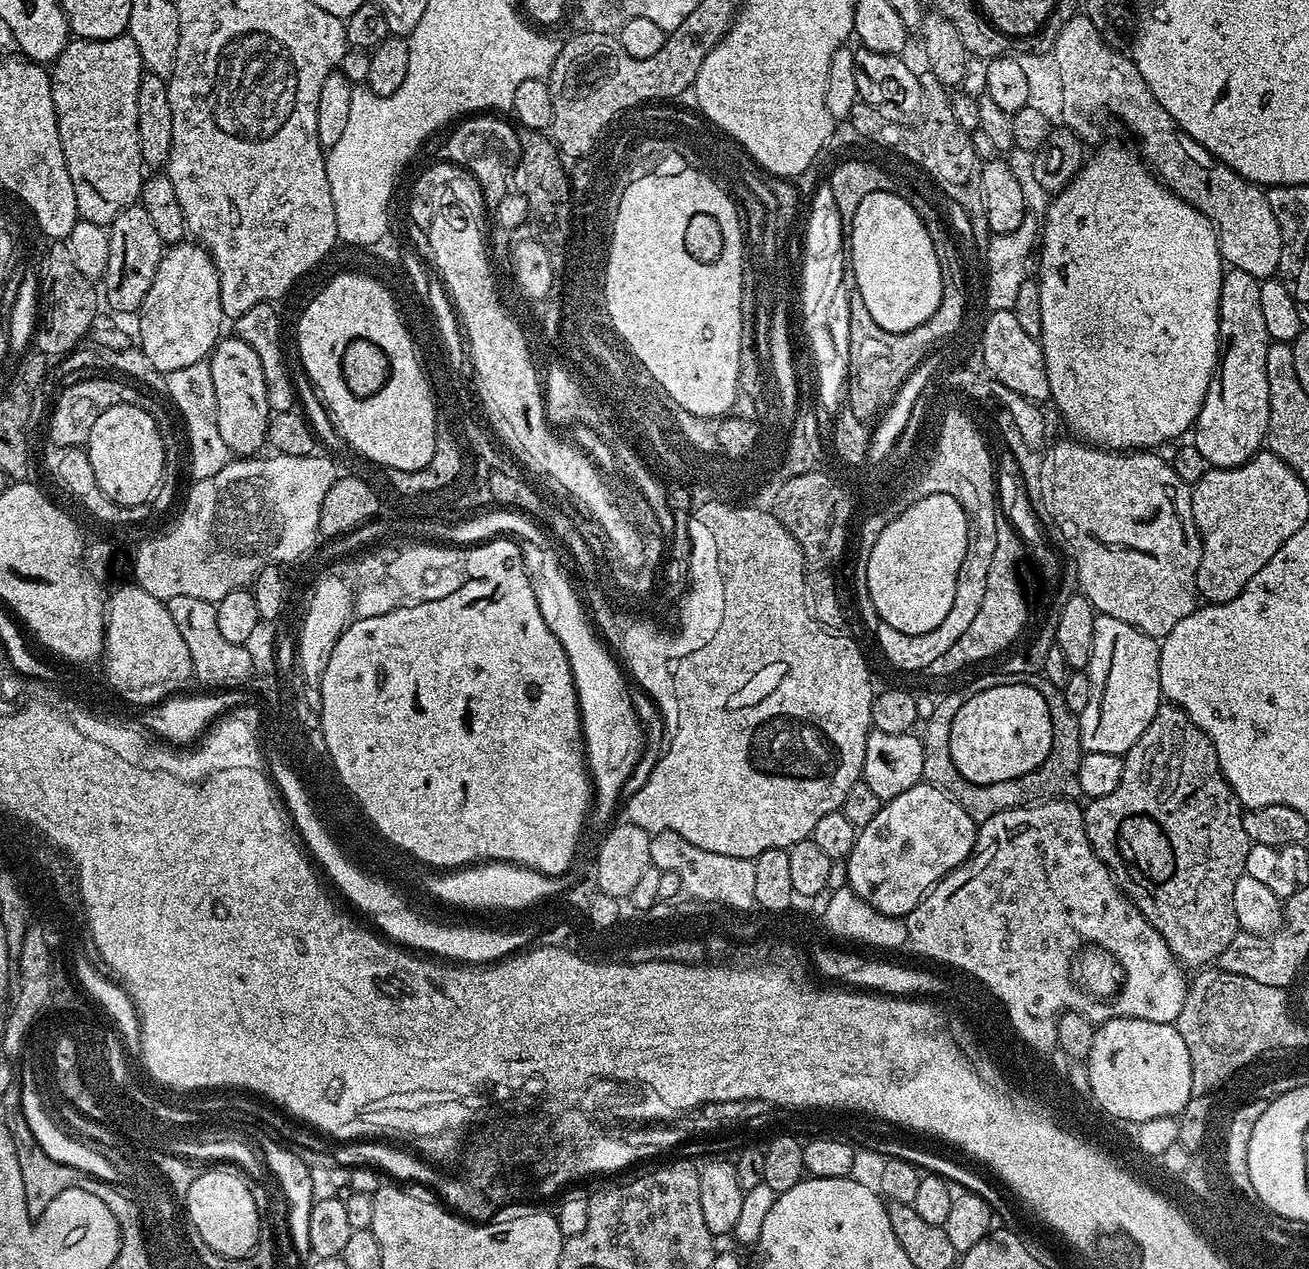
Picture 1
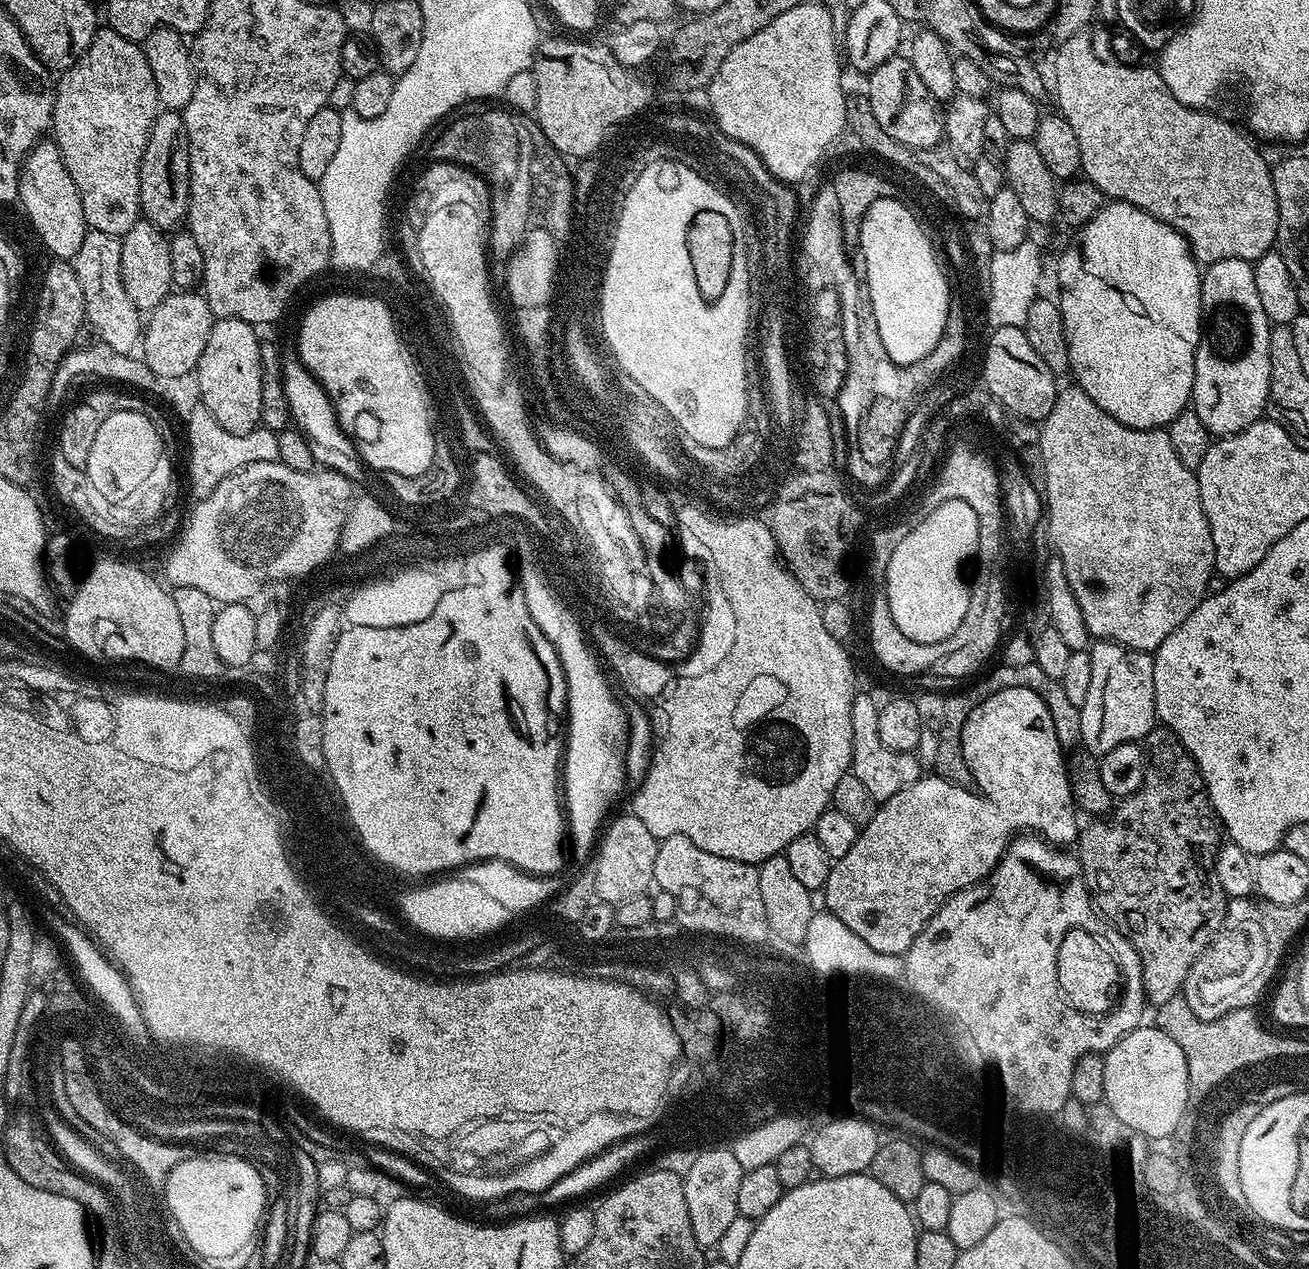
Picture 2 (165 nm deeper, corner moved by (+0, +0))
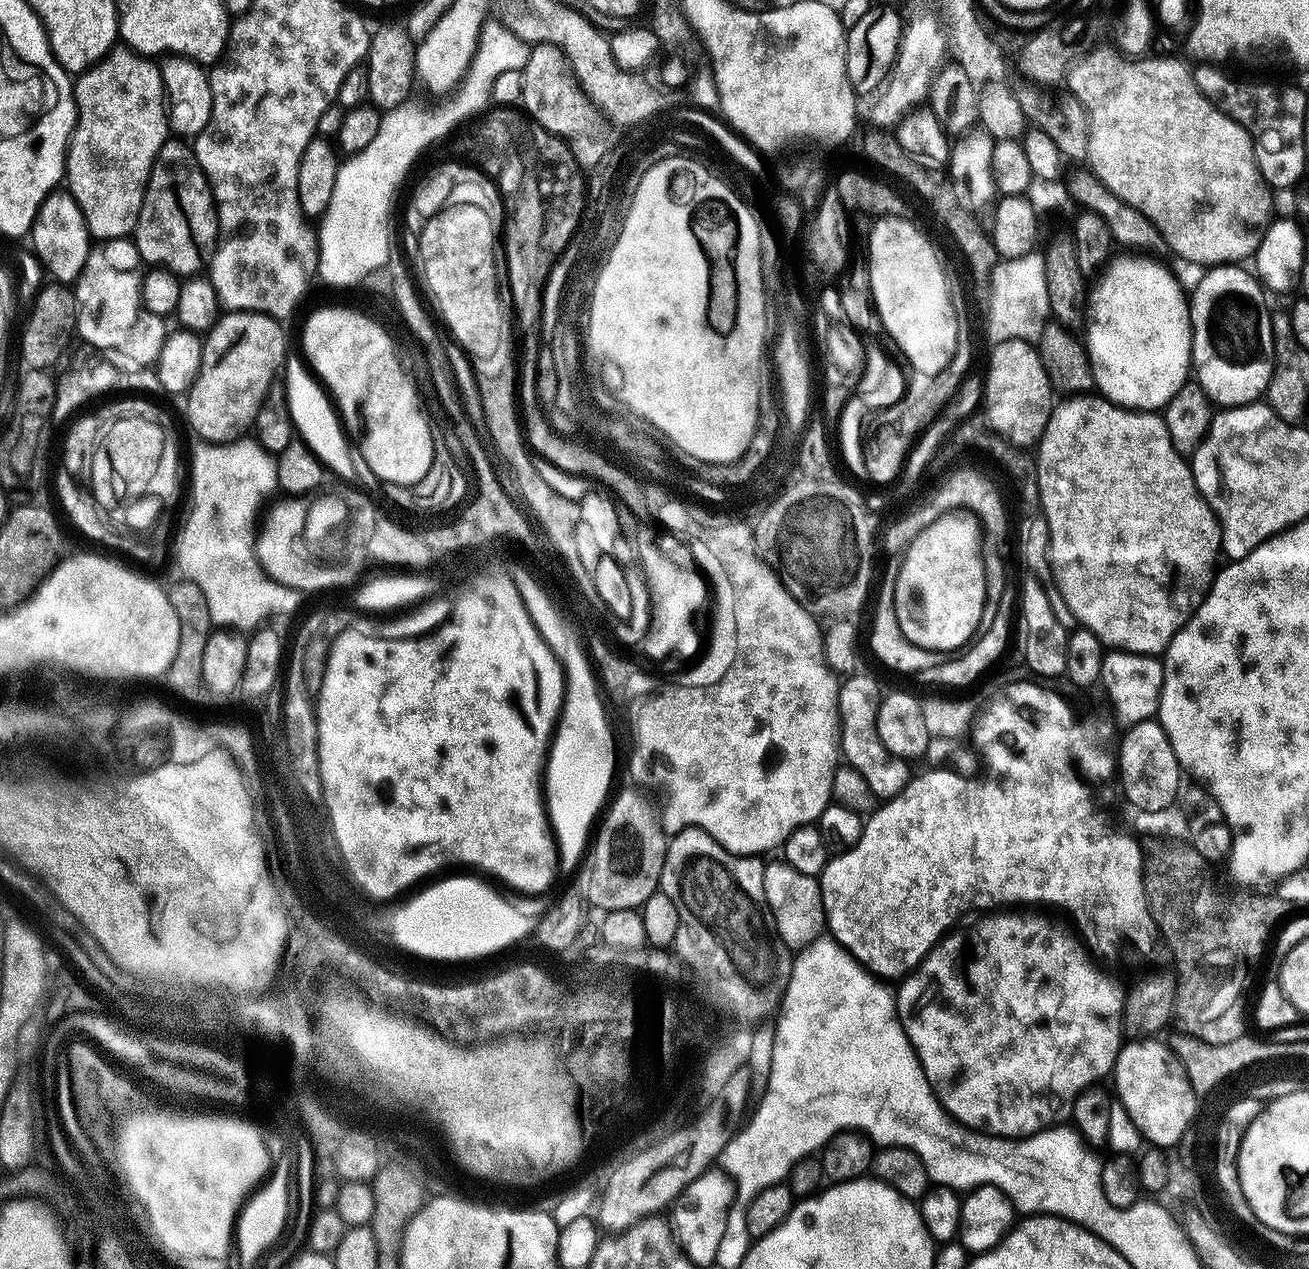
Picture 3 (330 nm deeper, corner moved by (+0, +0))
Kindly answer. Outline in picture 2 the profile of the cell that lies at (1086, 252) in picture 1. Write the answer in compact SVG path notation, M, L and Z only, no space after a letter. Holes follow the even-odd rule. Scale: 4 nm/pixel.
M1112 200L1105 203L1102 210L1090 222L1075 233L1076 241L1060 256L1060 269L1056 272L1056 280L1060 283L1060 296L1058 303L1062 310L1062 322L1066 330L1066 346L1070 350L1070 372L1076 375L1075 383L1106 414L1118 418L1131 428L1164 428L1168 423L1189 407L1192 398L1192 383L1194 382L1194 362L1196 361L1196 347L1200 341L1200 281L1202 279L1201 265L1192 257L1192 249L1188 246L1188 240L1178 230L1174 230L1166 222L1146 214L1138 206L1128 204L1124 200Z

